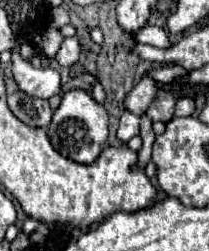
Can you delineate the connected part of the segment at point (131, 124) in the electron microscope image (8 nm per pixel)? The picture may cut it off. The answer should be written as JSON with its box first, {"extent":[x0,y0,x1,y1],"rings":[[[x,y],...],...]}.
{"extent":[116,111,138,143],"rings":[[[124,111],[122,117],[120,117],[120,125],[118,125],[118,131],[116,131],[116,137],[124,143],[128,143],[134,135],[138,135],[138,115],[130,113],[130,111]]]}

